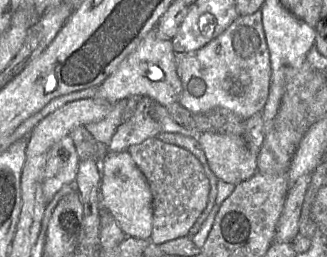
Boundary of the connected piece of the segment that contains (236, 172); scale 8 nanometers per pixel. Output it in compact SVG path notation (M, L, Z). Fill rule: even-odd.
M205 132L197 140L219 180L237 186L257 172L258 155L243 136Z

